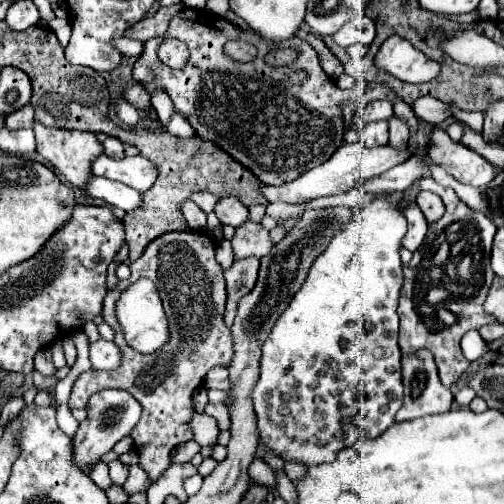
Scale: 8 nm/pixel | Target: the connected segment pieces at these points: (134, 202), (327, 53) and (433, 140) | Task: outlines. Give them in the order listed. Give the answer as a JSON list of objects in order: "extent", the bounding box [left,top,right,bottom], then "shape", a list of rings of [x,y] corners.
[{"extent":[87,176,143,212],"shape":[[[91,176],[87,194],[93,198],[99,198],[123,212],[131,212],[143,204],[143,196],[137,190],[123,186],[121,182],[111,182],[111,180],[97,178],[97,176]]]},{"extent":[297,30,343,78],"shape":[[[297,30],[297,36],[301,38],[301,40],[307,40],[313,48],[315,48],[315,52],[319,54],[319,58],[321,58],[321,66],[323,66],[323,70],[331,76],[331,78],[337,78],[339,74],[343,74],[343,64],[337,60],[337,56],[325,46],[325,42],[321,40],[321,38],[317,38],[315,34],[311,34],[311,32],[307,32],[307,30]]]},{"extent":[429,128,497,186],"shape":[[[433,128],[429,136],[429,158],[455,180],[471,186],[487,186],[497,174],[493,164],[461,142],[453,142],[441,128]]]}]

